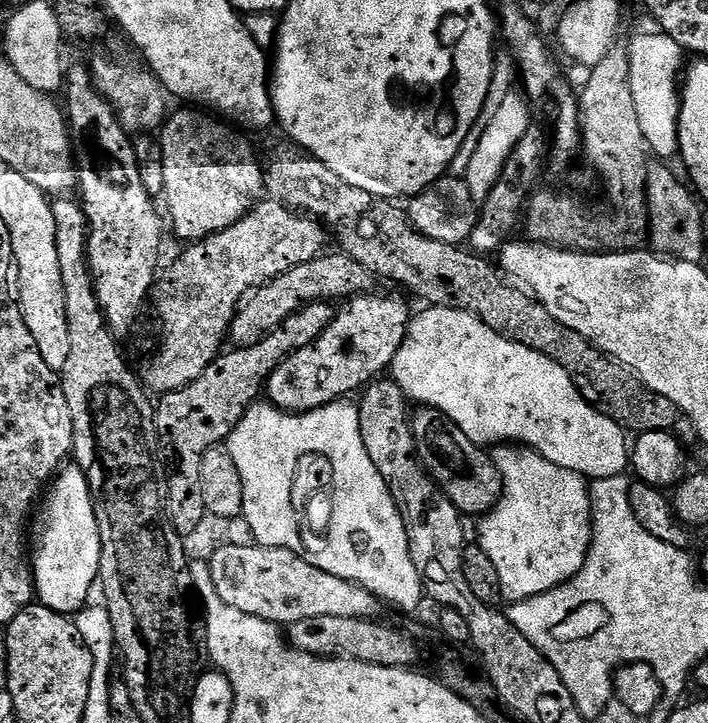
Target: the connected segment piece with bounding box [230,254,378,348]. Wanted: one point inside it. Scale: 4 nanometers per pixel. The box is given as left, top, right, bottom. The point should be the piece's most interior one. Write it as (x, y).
(329, 278)

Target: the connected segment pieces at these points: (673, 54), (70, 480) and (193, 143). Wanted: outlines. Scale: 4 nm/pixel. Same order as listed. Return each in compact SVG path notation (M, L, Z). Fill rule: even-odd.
M663 34L636 36L627 45L630 58L630 90L634 94L634 110L638 110L638 123L646 138L651 155L656 158L675 157L680 143L680 94L682 91L682 69L685 67L685 49L674 42L674 38Z
M65 463L51 481L43 500L40 537L36 540L36 549L30 552L36 596L45 608L75 614L89 603L92 584L94 588L100 574L100 531L86 474L76 463Z
M173 111L159 129L158 139L166 177L163 203L168 203L177 238L195 242L238 223L265 199L266 185L261 157L243 131L207 111L188 111L192 112Z

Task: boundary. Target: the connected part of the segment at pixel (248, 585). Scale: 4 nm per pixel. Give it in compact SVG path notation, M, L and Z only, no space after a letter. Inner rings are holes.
M255 542L247 543L224 544L210 559L212 585L226 606L281 626L302 622L302 618L318 618L318 614L359 620L379 617L380 597L362 585L318 570L318 566L291 548L264 548Z

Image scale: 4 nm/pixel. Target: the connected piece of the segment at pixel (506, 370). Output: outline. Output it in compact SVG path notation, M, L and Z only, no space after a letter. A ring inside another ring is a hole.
M431 306L423 310L425 312L421 316L411 317L408 337L396 355L395 367L408 368L406 396L409 401L417 400L417 405L436 408L442 415L450 417L462 434L478 446L515 442L542 454L542 458L554 462L554 466L574 470L589 481L623 476L629 471L630 440L625 429L592 407L577 390L570 374L566 374L556 360L530 350L525 344L515 344L502 338L468 312Z

